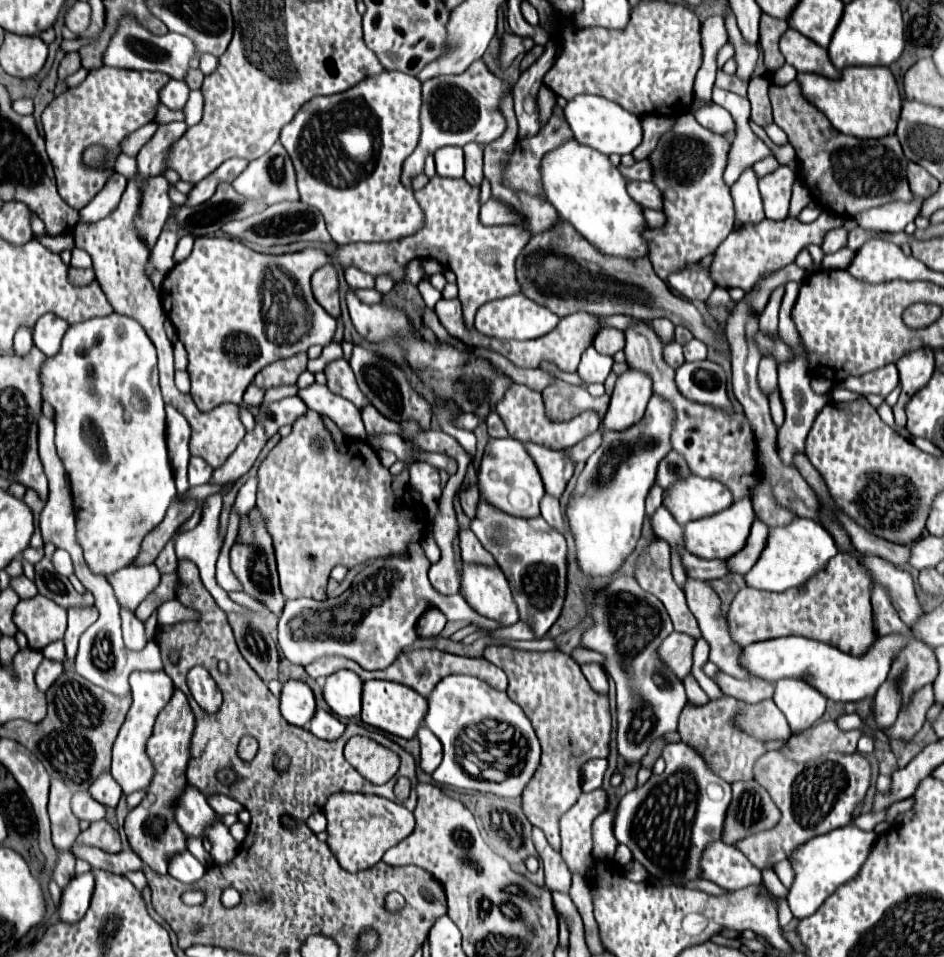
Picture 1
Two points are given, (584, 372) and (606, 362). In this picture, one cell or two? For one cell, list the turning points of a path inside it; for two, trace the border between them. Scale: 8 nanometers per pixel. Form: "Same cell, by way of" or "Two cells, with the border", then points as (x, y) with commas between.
Same cell, by way of (593, 361)

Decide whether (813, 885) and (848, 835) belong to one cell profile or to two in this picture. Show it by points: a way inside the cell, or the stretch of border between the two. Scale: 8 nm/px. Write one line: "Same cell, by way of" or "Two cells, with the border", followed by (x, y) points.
Same cell, by way of (811, 882), (824, 871)

